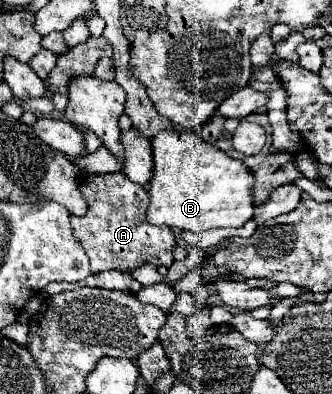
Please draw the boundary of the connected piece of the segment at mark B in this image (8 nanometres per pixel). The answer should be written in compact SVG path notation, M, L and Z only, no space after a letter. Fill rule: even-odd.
M161 131L153 137L153 179L147 221L181 231L207 231L215 227L243 227L255 213L255 175L249 167L205 143L193 131Z

